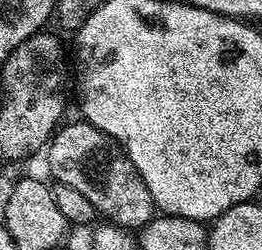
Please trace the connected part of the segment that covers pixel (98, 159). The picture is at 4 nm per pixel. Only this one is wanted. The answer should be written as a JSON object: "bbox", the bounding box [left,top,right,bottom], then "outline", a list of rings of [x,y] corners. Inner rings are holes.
{"bbox":[46,119,156,231],"outline":[[[85,119],[77,120],[71,125],[63,124],[48,142],[46,161],[53,180],[83,193],[109,224],[140,231],[156,216],[156,206],[144,179],[118,142]]]}

